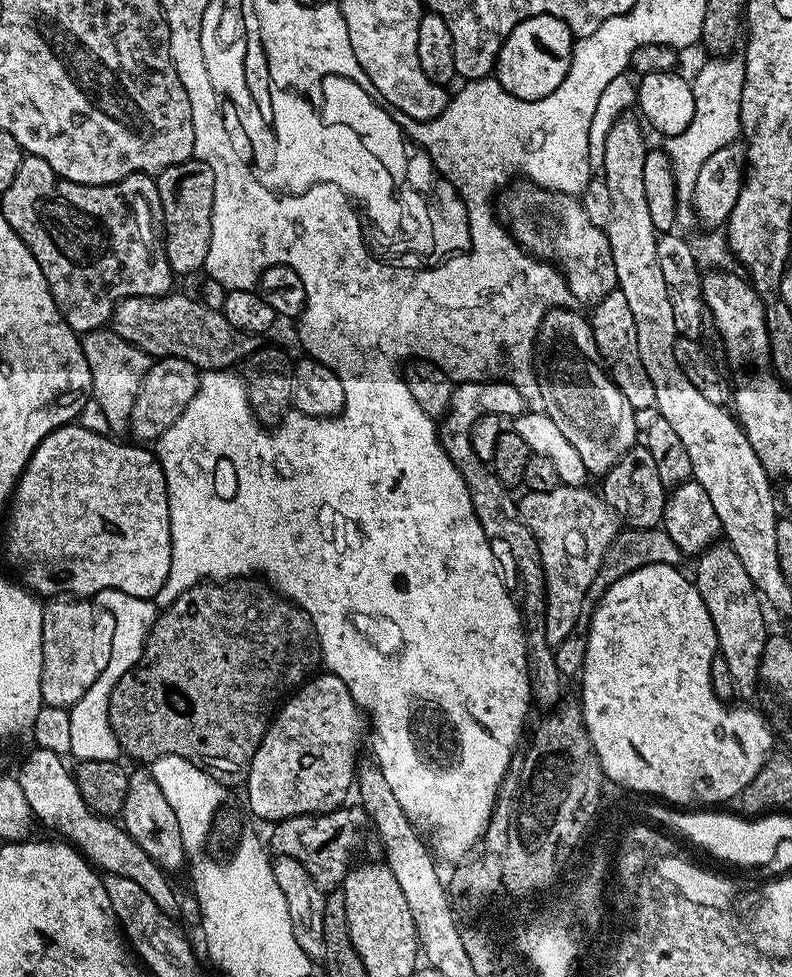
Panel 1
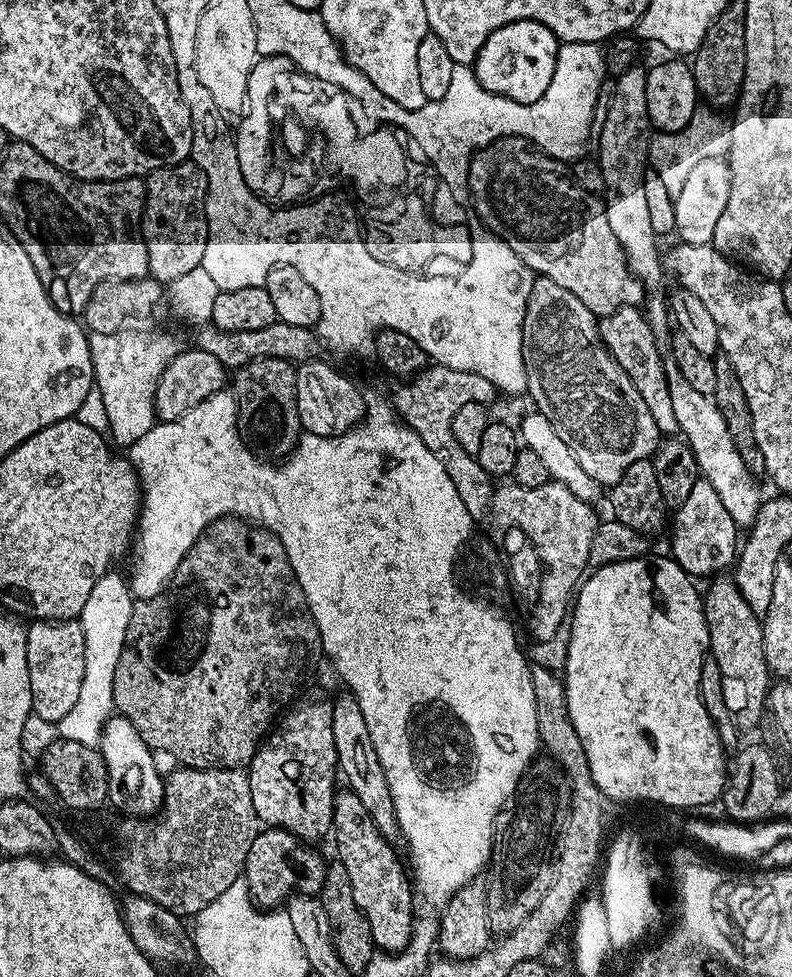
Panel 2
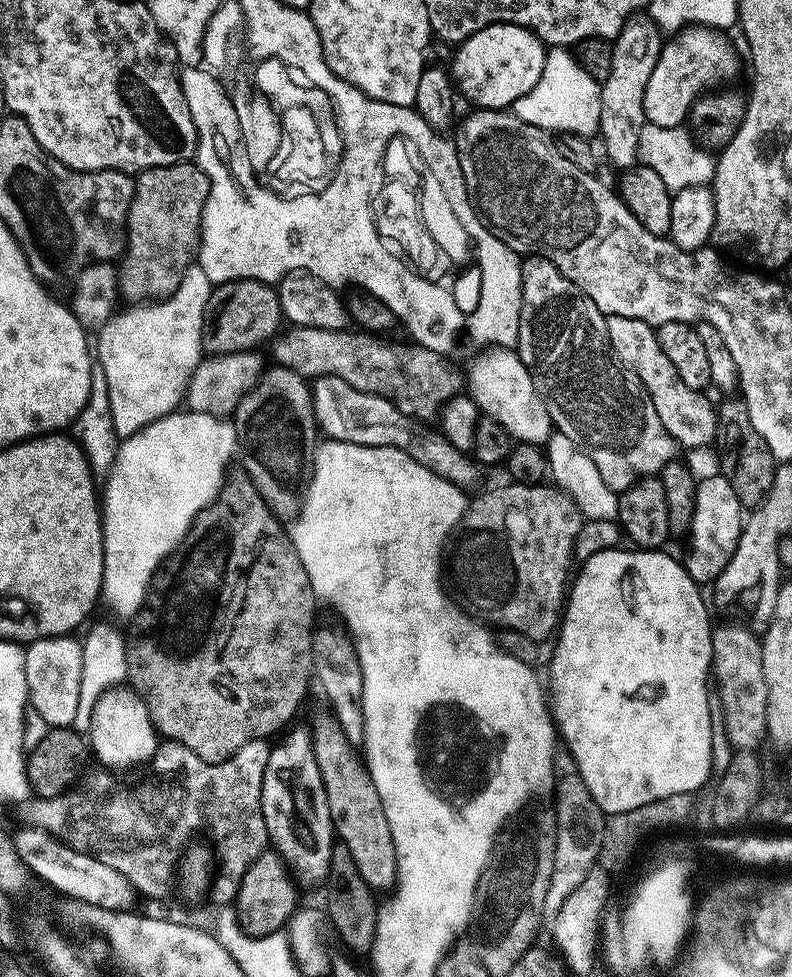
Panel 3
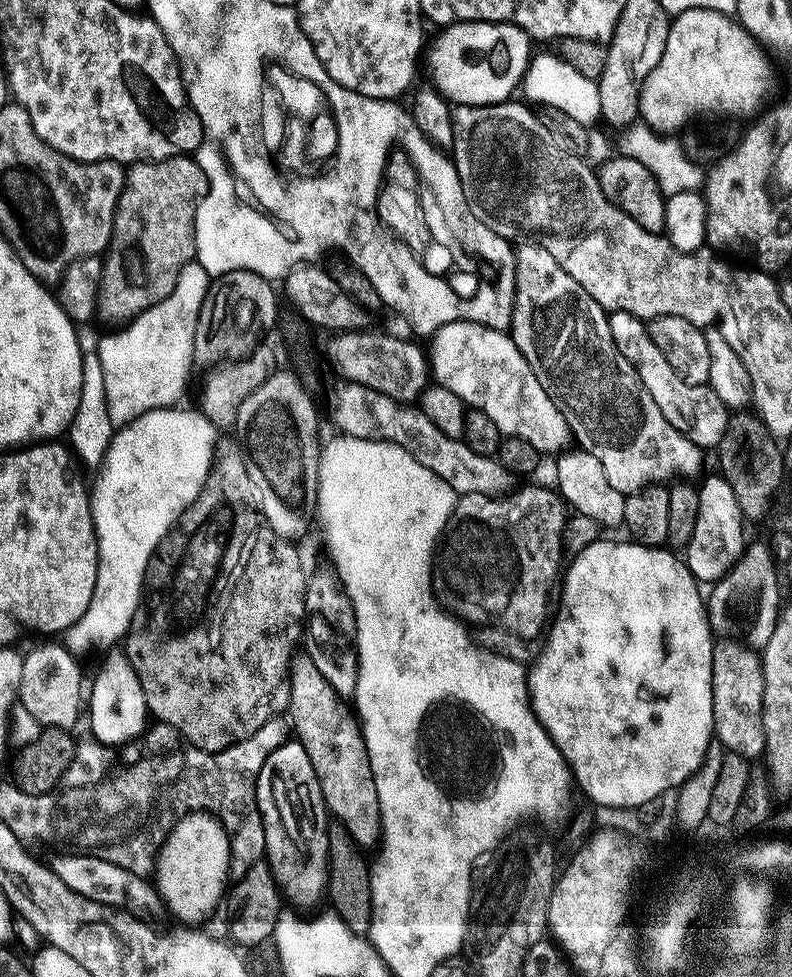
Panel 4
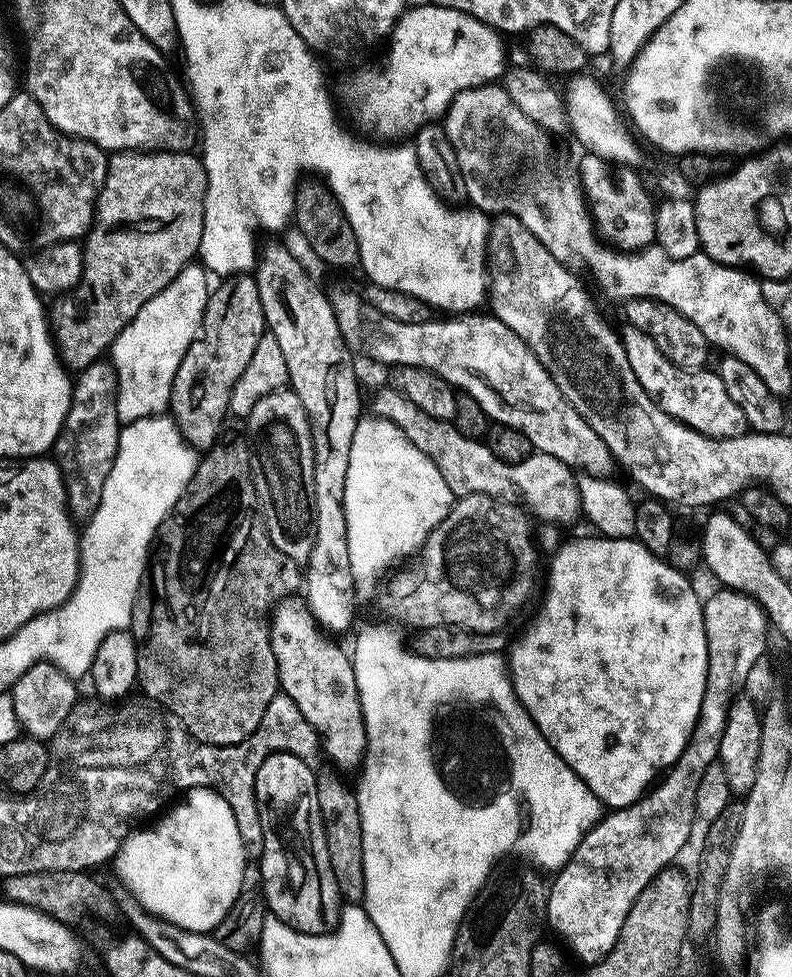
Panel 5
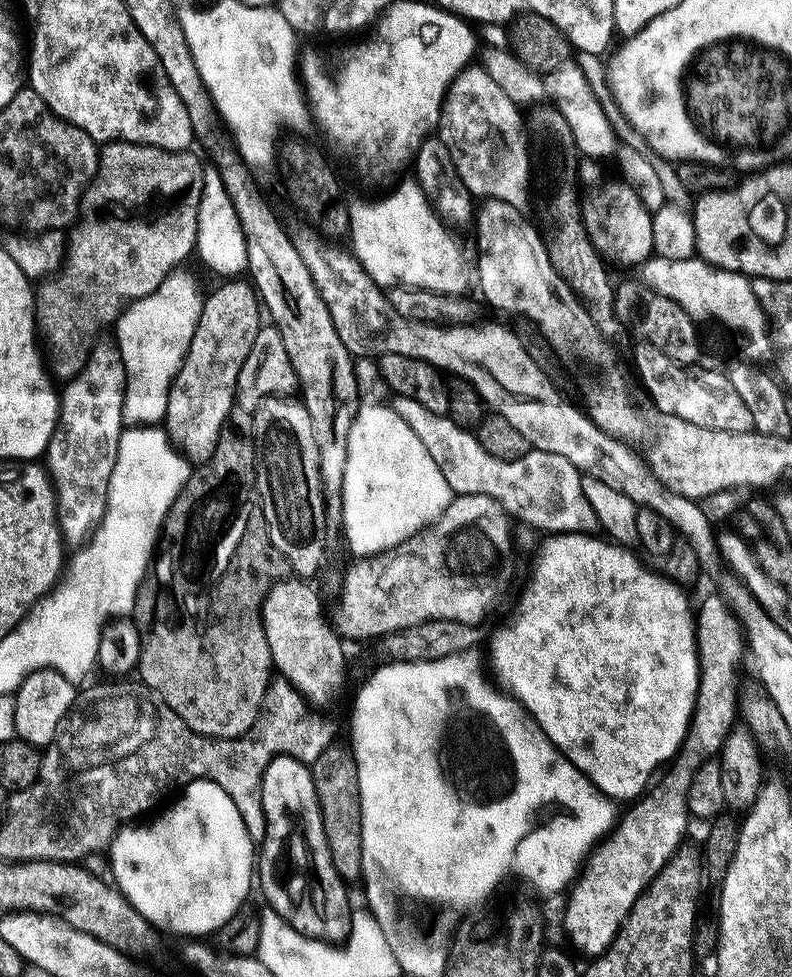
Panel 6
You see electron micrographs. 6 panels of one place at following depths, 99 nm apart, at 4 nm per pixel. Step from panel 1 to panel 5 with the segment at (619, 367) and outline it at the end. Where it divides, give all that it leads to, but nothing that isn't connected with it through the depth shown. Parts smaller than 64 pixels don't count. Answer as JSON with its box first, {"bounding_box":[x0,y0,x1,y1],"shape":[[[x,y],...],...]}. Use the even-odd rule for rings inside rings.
{"bounding_box":[618,326,746,440],"shape":[[[624,326],[624,329],[619,329],[618,335],[626,350],[626,358],[630,358],[634,378],[642,382],[642,390],[646,390],[646,394],[650,394],[652,401],[670,418],[685,424],[687,428],[693,428],[709,440],[735,440],[745,435],[746,421],[742,410],[738,402],[730,398],[719,371],[687,372],[674,366],[674,362],[666,359],[662,350],[654,346],[652,339],[637,328]]]}

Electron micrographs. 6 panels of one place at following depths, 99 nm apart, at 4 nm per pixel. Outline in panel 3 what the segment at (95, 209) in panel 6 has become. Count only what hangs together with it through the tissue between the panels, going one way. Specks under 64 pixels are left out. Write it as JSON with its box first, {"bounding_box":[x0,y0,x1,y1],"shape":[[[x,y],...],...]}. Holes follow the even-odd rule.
{"bounding_box":[122,163,210,302],"shape":[[[195,163],[158,166],[135,177],[136,189],[128,211],[126,247],[122,257],[122,292],[132,302],[155,302],[169,296],[182,282],[184,272],[197,259],[200,233],[204,223],[204,204],[208,200],[210,182]]]}

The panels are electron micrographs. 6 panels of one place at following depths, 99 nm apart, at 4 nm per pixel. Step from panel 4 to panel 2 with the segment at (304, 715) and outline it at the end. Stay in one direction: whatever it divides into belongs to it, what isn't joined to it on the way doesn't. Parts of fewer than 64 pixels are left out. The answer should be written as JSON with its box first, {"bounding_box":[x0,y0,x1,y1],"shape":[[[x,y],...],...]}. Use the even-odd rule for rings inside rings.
{"bounding_box":[332,790,414,954],"shape":[[[340,790],[336,793],[332,832],[334,837],[336,836],[335,855],[342,862],[342,866],[346,866],[350,886],[354,886],[354,902],[358,902],[358,910],[362,910],[366,922],[370,922],[373,945],[388,954],[404,951],[412,938],[414,927],[414,888],[410,883],[405,861],[403,864],[399,854],[392,849],[395,848],[393,841],[387,840],[378,830],[378,826],[374,826],[374,818],[370,818],[366,806],[362,806],[358,794],[350,790]]]}

